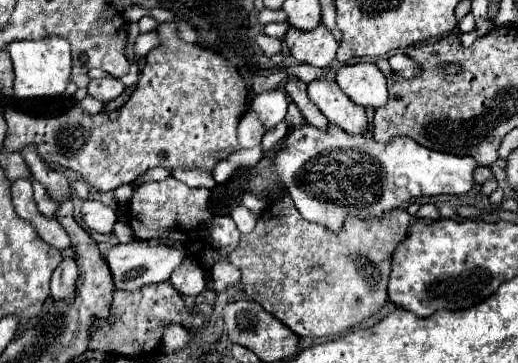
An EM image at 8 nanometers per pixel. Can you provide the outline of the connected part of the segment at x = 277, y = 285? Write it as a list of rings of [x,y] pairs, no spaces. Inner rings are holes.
[[[286,195],[282,203],[276,203],[258,217],[256,229],[242,237],[240,247],[228,255],[228,261],[242,273],[242,293],[260,303],[298,337],[332,337],[372,317],[386,305],[392,253],[404,241],[410,219],[412,217],[406,211],[394,209],[392,213],[386,213],[382,221],[374,223],[364,223],[350,217],[340,233],[328,233],[328,229],[320,229],[320,225],[304,221]]]

